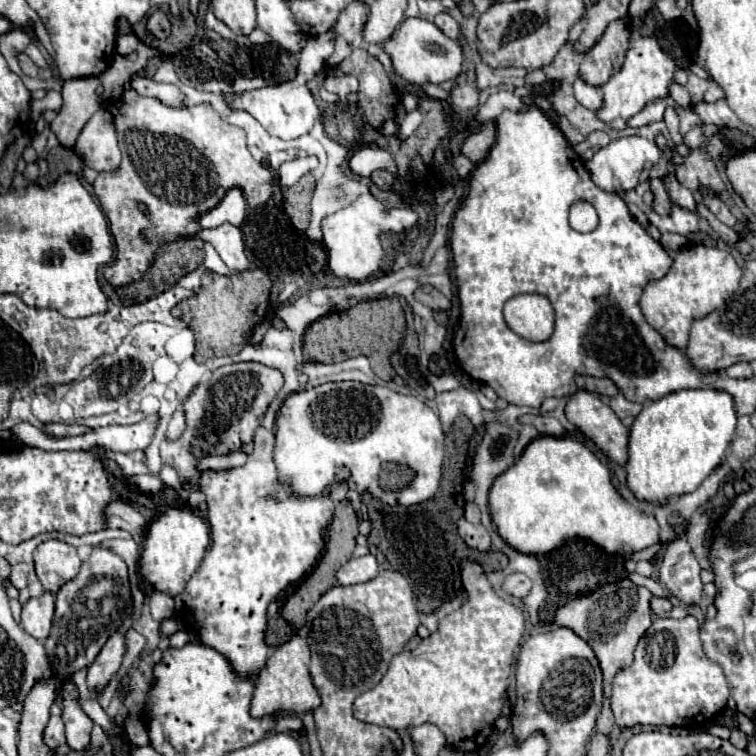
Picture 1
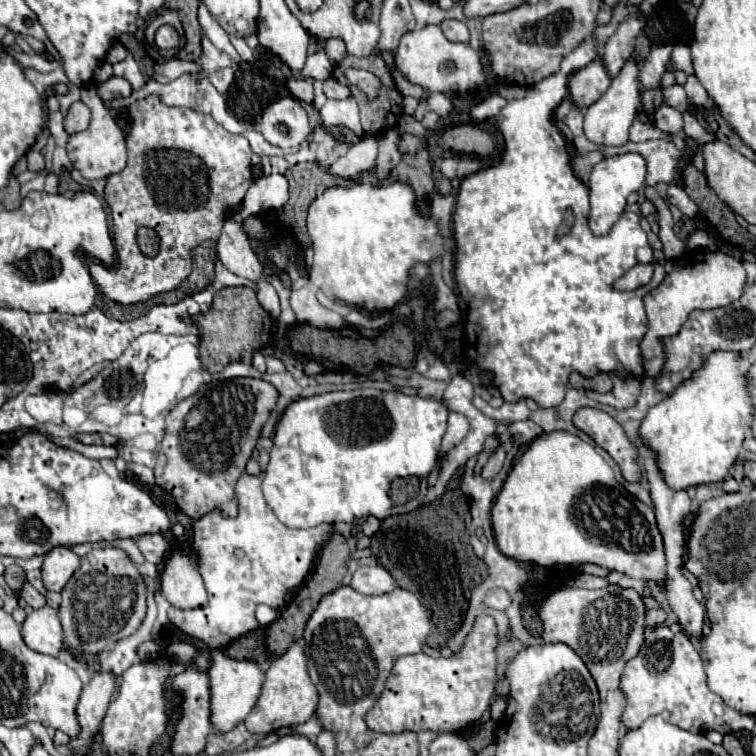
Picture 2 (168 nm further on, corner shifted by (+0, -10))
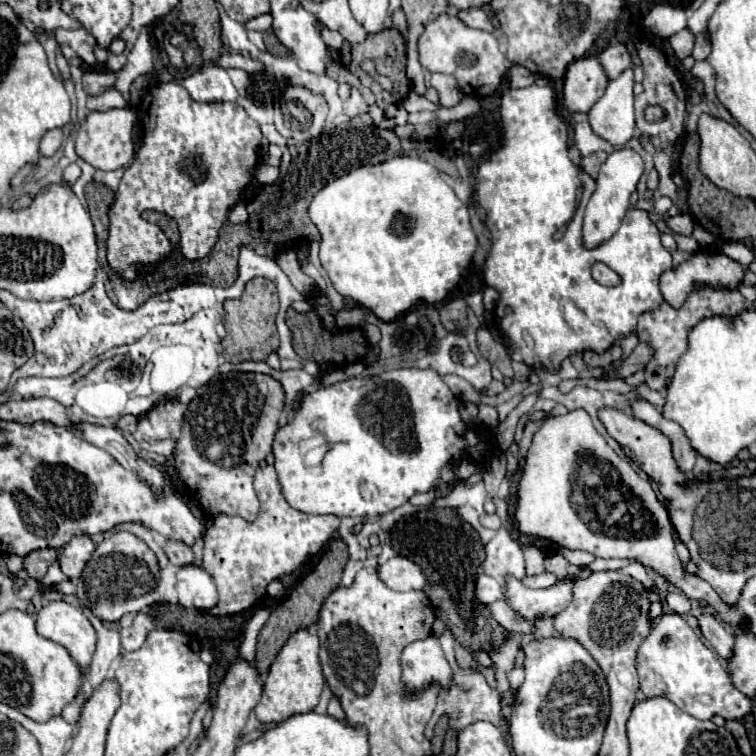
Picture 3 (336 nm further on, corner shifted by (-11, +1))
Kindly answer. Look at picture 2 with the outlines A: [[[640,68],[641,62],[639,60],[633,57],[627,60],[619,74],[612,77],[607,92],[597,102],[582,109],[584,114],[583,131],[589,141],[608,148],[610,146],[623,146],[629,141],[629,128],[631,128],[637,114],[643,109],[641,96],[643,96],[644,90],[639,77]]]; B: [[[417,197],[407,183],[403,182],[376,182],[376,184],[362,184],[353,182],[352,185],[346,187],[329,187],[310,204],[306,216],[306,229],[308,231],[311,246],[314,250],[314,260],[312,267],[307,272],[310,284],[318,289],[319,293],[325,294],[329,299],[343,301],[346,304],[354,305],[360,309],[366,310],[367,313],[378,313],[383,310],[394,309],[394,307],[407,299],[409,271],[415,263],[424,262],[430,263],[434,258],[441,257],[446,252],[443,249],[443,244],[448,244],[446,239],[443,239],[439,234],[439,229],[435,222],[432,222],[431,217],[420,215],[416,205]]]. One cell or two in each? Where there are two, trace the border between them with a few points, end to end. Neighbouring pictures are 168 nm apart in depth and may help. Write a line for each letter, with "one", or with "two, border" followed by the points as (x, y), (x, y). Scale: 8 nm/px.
A: one
B: one

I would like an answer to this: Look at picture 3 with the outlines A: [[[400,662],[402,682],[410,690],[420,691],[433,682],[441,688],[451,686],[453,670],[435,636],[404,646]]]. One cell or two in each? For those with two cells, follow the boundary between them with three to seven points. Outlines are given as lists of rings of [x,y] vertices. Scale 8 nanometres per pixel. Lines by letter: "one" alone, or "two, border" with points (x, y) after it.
A: one

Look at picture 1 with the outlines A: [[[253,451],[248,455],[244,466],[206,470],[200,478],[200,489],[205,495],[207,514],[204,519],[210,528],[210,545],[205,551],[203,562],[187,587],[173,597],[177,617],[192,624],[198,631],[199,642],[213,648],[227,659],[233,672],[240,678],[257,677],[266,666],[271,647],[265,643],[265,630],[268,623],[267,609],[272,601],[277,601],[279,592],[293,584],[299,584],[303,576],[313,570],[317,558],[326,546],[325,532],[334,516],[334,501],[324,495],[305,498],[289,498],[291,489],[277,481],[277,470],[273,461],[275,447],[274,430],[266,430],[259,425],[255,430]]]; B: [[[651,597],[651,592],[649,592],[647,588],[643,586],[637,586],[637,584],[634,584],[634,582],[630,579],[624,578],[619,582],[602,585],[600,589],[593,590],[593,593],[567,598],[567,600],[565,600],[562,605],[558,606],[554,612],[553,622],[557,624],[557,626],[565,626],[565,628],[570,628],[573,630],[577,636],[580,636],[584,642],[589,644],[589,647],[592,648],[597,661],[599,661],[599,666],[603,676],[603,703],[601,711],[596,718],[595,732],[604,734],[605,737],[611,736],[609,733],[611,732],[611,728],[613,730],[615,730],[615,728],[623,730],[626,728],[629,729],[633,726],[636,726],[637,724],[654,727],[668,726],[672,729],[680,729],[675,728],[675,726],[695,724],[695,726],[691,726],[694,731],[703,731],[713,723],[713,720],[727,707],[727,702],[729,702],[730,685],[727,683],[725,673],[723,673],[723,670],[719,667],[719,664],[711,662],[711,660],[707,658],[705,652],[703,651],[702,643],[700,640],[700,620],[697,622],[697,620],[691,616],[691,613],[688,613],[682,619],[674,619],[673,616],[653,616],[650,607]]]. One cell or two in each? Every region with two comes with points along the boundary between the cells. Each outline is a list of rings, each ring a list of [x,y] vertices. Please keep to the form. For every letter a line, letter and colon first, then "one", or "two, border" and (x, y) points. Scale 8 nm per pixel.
A: one
B: two, border (653, 616), (633, 650), (632, 662), (612, 678), (609, 704), (616, 727)

